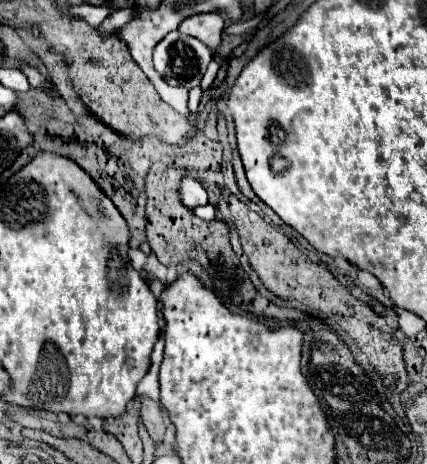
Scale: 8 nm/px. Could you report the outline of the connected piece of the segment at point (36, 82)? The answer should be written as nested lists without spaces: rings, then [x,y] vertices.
[[[23,66],[21,70],[23,70],[23,74],[29,78],[29,84],[31,84],[33,88],[43,88],[43,86],[47,84],[47,80],[45,80],[37,70],[33,70],[33,68],[29,68],[29,66]]]

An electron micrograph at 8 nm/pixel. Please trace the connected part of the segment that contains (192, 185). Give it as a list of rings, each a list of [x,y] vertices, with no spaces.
[[[183,178],[181,182],[181,202],[187,206],[187,208],[197,208],[197,206],[203,206],[207,204],[207,192],[203,190],[203,186],[193,180],[193,178]]]

